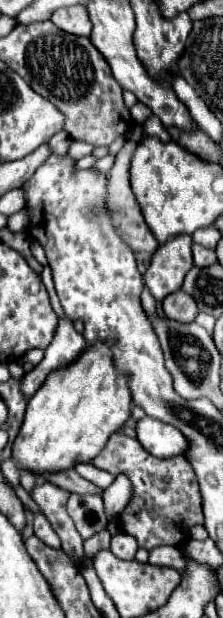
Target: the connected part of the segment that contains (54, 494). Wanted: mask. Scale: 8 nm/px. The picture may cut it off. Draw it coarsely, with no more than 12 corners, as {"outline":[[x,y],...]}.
{"outline":[[44,480],[32,498],[74,560],[84,556],[72,518],[70,492]]}

